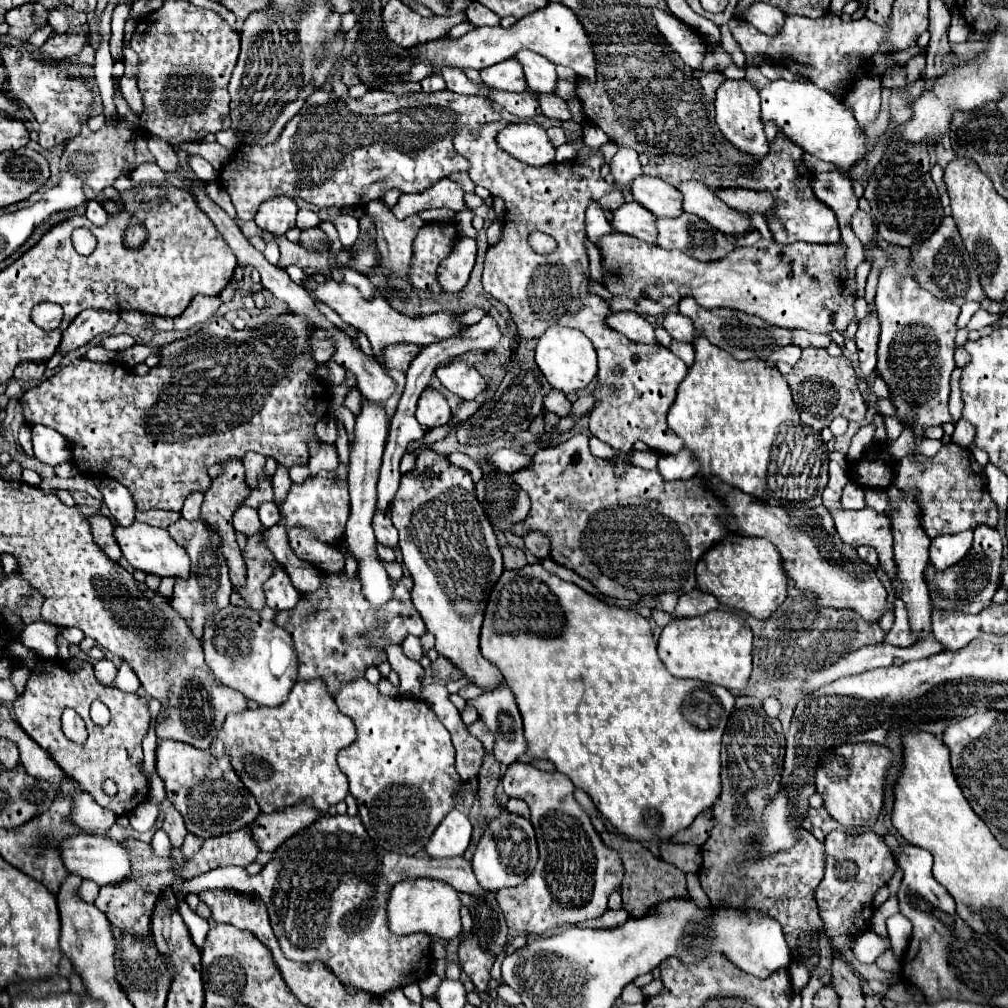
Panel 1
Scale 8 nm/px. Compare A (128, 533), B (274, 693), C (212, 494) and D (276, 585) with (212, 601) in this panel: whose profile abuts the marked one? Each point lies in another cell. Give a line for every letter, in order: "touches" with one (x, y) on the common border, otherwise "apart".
A: touches (186, 552)
B: touches (212, 619)
C: touches (221, 549)
D: apart

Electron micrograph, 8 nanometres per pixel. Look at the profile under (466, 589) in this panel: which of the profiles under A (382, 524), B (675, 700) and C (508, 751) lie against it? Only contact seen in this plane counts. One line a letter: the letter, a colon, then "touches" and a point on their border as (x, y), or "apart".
A: touches (395, 527)
B: touches (480, 631)
C: touches (494, 687)

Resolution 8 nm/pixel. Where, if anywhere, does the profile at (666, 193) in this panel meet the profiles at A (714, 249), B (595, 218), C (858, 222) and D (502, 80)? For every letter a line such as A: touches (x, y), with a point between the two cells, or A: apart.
A: touches (669, 217)
B: apart
C: apart
D: apart

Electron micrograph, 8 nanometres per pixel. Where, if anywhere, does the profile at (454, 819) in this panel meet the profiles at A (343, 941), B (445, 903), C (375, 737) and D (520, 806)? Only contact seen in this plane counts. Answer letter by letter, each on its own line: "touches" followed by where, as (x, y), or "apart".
A: touches (442, 858)
B: apart
C: touches (435, 828)
D: apart

